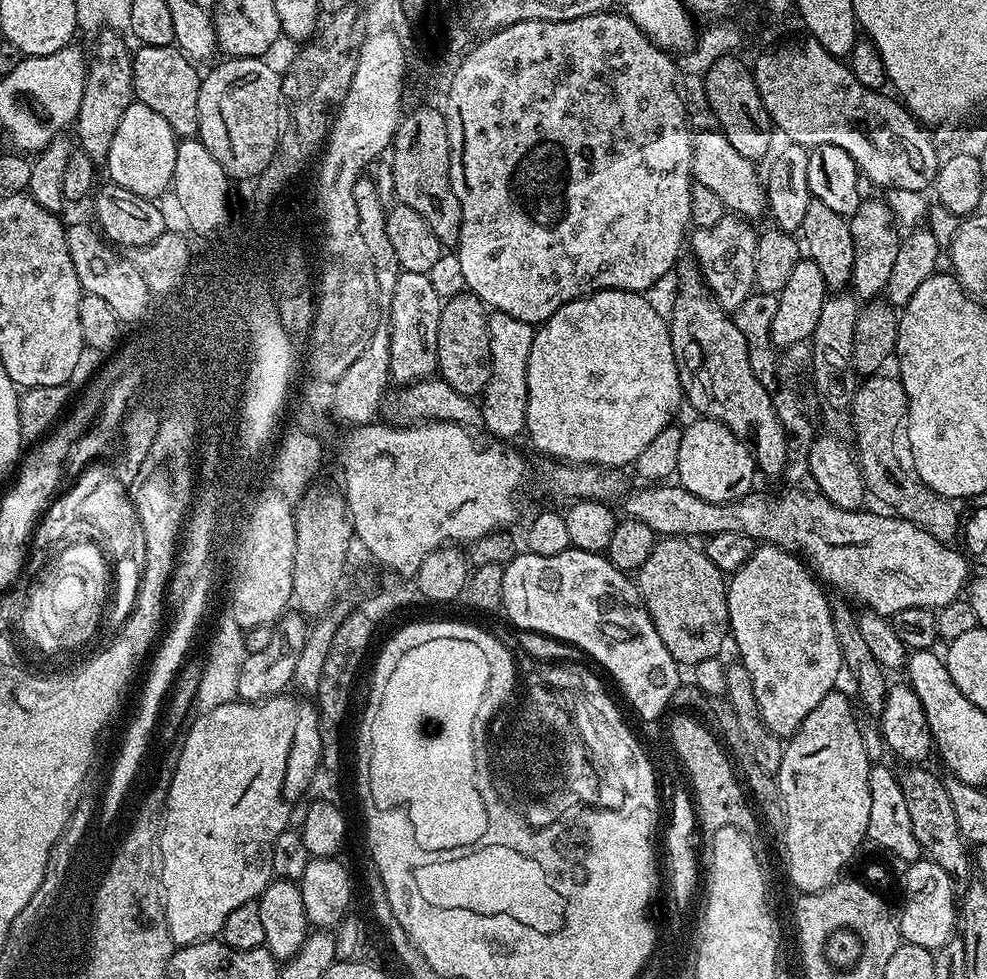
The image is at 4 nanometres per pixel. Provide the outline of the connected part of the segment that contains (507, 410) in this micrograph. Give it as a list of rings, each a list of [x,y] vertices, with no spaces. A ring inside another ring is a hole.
[[[493,311],[488,318],[490,330],[490,354],[492,369],[487,386],[484,387],[480,404],[480,416],[484,419],[487,431],[491,435],[505,441],[511,441],[525,431],[526,402],[528,401],[528,383],[526,370],[530,358],[533,325],[518,322],[518,318],[510,318],[510,314]],[[484,400],[484,401],[483,401]]]

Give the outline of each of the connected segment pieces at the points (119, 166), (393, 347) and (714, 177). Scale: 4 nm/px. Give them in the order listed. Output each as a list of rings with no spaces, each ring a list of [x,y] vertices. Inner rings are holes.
[[[134,102],[122,114],[118,130],[114,133],[114,142],[110,142],[110,154],[106,161],[107,179],[130,194],[138,194],[147,200],[156,200],[172,186],[176,145],[178,137],[170,130],[170,122],[161,118],[150,106]]]
[[[401,271],[398,282],[394,282],[392,300],[386,305],[386,327],[390,334],[390,370],[391,379],[397,380],[397,385],[407,386],[417,380],[427,380],[437,371],[436,359],[438,358],[438,318],[442,301],[438,290],[430,286],[430,278],[422,272]]]
[[[696,132],[694,136],[694,149],[692,160],[692,175],[695,183],[714,190],[724,203],[729,213],[741,218],[765,215],[768,207],[768,194],[765,181],[762,179],[759,168],[753,161],[742,158],[734,146],[724,137],[723,132]]]

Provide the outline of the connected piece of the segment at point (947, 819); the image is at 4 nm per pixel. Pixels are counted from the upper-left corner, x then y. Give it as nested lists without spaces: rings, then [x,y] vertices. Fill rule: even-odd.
[[[912,766],[906,770],[908,771],[899,775],[900,785],[905,795],[910,822],[913,823],[914,836],[923,855],[941,866],[953,879],[967,879],[970,874],[970,860],[969,857],[968,860],[966,858],[966,844],[960,833],[954,806],[950,803],[944,780],[932,771],[924,769],[924,766]]]

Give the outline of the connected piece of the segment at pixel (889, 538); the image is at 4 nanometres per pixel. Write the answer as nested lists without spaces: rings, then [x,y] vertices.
[[[679,486],[640,487],[644,488],[630,493],[625,498],[623,515],[641,520],[661,537],[707,538],[714,534],[733,532],[749,536],[753,542],[775,544],[778,548],[799,554],[825,585],[833,584],[832,588],[837,593],[851,598],[857,605],[864,604],[860,606],[869,612],[877,612],[879,616],[890,618],[898,614],[898,610],[910,610],[910,606],[942,609],[950,602],[961,599],[962,593],[970,583],[970,571],[968,572],[970,561],[963,551],[955,552],[951,543],[934,538],[934,534],[926,534],[926,530],[922,530],[914,522],[903,520],[901,516],[895,514],[883,516],[880,512],[868,512],[869,510],[842,510],[834,506],[834,502],[811,491],[784,492],[781,496],[772,497],[749,494],[740,500],[715,504],[706,502]]]

